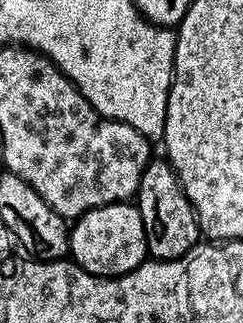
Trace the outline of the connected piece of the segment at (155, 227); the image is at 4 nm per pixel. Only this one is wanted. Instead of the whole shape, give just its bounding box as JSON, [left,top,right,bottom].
[137,160,201,259]

